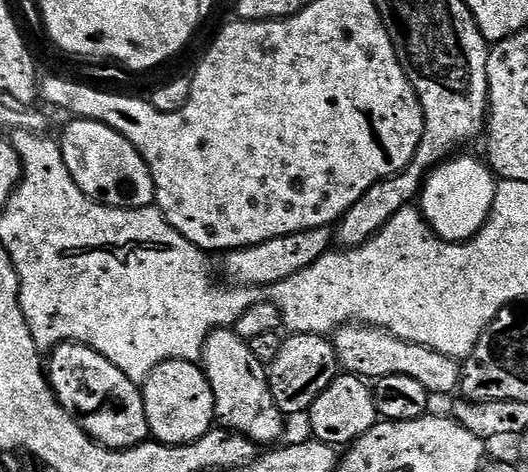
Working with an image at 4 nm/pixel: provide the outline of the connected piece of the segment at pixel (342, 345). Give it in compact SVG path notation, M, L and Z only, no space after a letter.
M350 323L341 326L331 337L337 356L337 364L344 372L362 379L376 379L387 375L407 375L423 383L431 395L449 393L458 388L462 366L458 358L448 357L431 347L411 343L388 333L386 329L376 329L374 325Z

